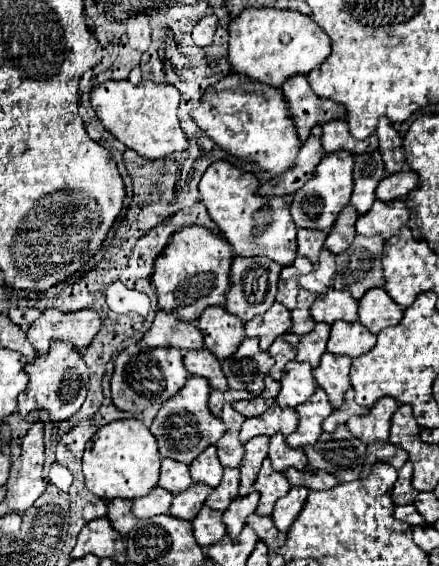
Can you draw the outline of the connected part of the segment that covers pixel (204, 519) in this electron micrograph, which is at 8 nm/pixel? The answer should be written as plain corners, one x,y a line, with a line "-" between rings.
203,506
199,510
199,516
193,520
193,534
201,548
219,542
225,536
225,524
221,520
221,512

